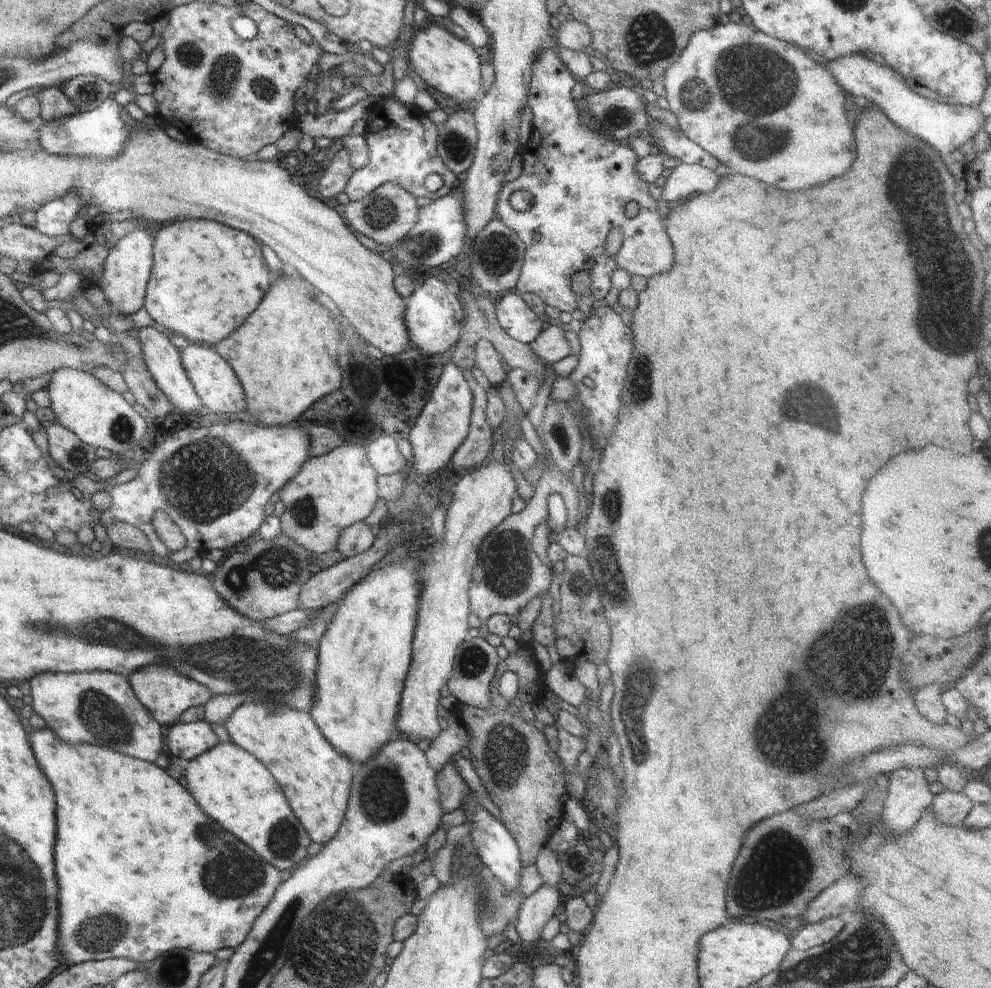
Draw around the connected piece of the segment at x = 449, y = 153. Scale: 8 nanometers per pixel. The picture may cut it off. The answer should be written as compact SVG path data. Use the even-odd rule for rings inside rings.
M454 109L443 125L437 125L437 153L457 178L472 166L476 145L475 116L470 110Z

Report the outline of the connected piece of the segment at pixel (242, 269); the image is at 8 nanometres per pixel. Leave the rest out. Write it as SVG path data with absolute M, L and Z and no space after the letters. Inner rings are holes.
M182 220L164 226L153 236L153 268L146 295L146 310L156 324L168 328L190 342L211 347L232 336L256 310L271 287L261 244L253 236L224 224L202 220Z

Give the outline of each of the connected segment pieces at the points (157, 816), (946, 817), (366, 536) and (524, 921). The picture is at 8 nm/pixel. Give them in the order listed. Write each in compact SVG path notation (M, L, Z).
M50 728L32 730L30 736L31 738L34 736L34 752L38 752L38 764L46 768L46 776L50 776L50 784L54 784L54 792L58 792L58 880L62 880L60 940L63 968L86 961L101 961L116 957L150 962L158 954L167 953L172 948L188 948L199 953L214 953L222 948L238 947L245 941L258 915L272 900L281 883L280 871L277 868L264 862L244 842L240 842L222 826L218 826L212 818L208 818L196 806L194 798L186 792L186 788L174 778L170 778L156 764L124 756L120 752L114 752L114 749L104 748L99 744L82 743L76 746L66 744L58 740L58 736Z
M944 789L943 792L934 795L930 804L931 811L935 817L944 824L960 825L968 816L974 802L966 795L954 792L950 789Z
M363 521L343 528L338 537L336 550L344 559L365 553L376 540L372 530L376 529L366 525Z
M543 884L530 896L524 896L514 926L522 937L524 954L538 945L546 923L562 910L564 899L557 887Z

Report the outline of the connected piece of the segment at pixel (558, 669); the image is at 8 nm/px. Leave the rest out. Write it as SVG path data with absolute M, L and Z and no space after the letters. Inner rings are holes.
M560 660L545 672L547 689L562 699L579 708L586 697L585 687L574 675L574 664L570 660Z

